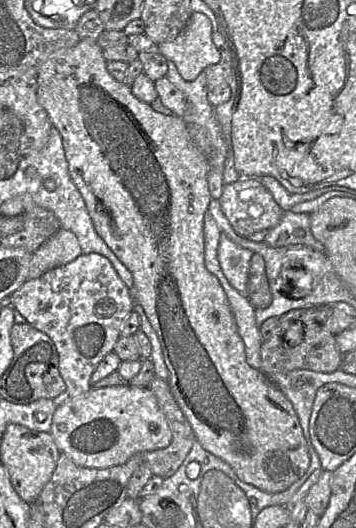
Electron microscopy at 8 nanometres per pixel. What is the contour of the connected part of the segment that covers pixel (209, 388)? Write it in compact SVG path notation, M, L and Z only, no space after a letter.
M81 39L76 46L61 49L48 57L38 71L37 98L39 104L46 110L53 128L61 135L70 177L84 199L96 232L132 274L133 287L130 290L132 298L142 307L157 335L168 370L167 381L170 390L190 423L196 441L206 451L228 463L241 481L269 493L279 493L288 489L305 476L310 466L308 442L289 399L263 371L252 368L246 362L244 342L238 333L226 293L218 278L205 267L204 215L212 200L207 179L209 165L208 157L192 141L189 125L181 117L155 111L150 104L139 100L128 85L116 80L107 70L103 48L92 39Z

